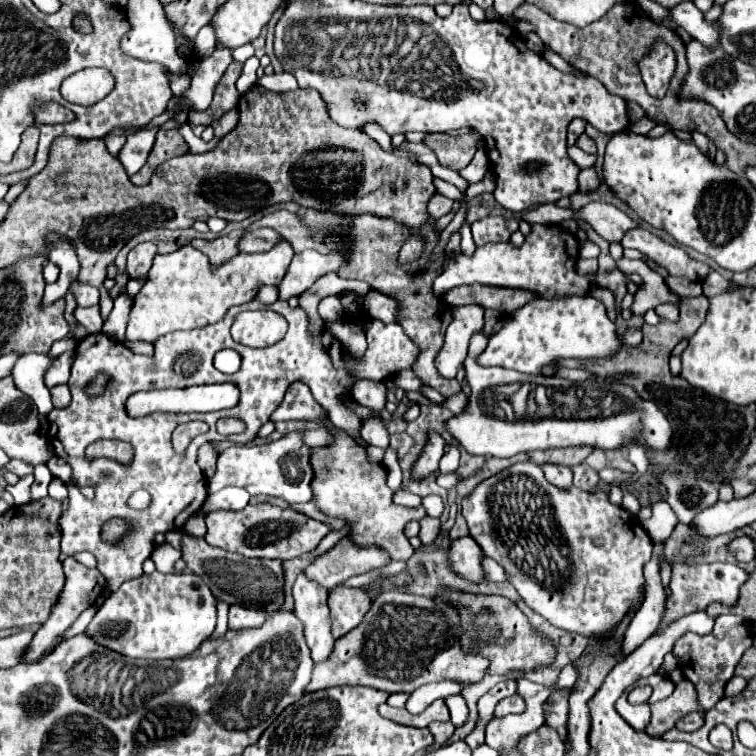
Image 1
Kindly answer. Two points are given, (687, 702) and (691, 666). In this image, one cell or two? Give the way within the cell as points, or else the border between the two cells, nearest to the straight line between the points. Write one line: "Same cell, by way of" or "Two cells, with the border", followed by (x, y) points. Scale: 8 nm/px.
Two cells, with the border (676, 727), (676, 724), (684, 716), (701, 710), (696, 687), (685, 677)

